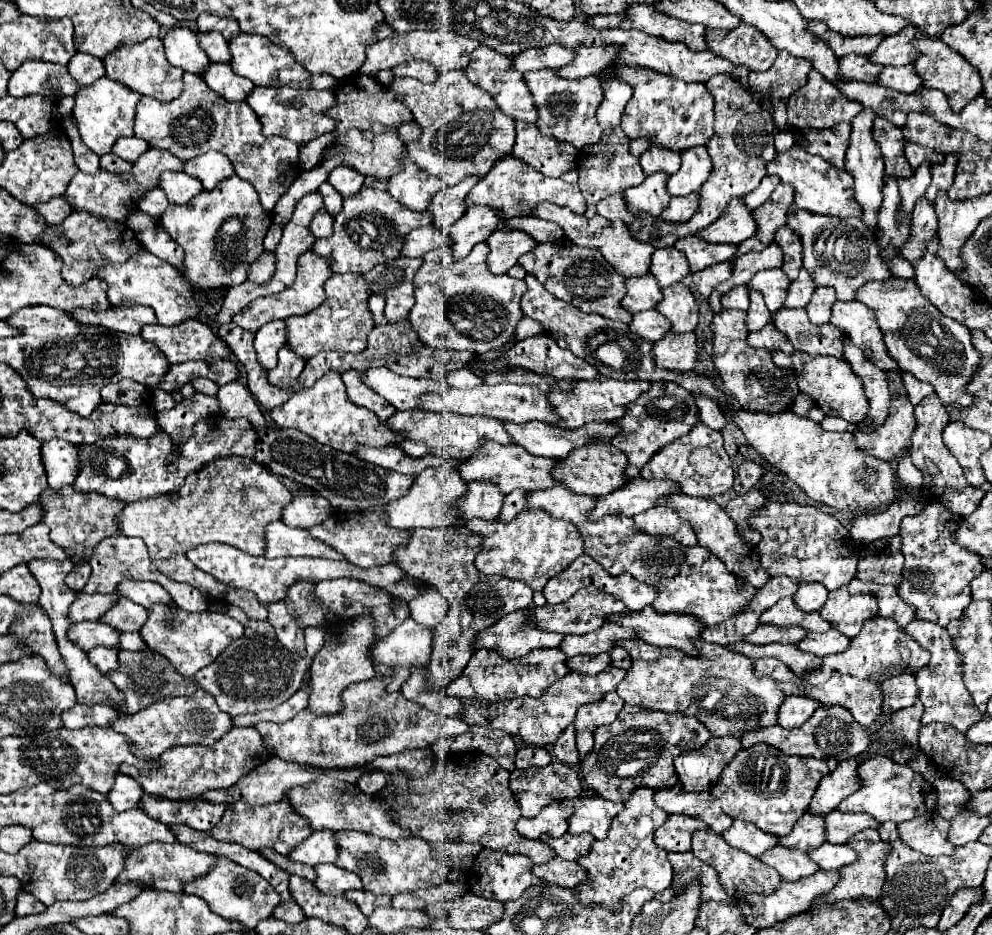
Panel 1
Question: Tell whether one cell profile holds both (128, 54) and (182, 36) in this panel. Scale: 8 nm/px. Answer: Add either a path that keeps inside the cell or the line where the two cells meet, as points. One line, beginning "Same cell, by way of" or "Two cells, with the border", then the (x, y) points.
Two cells, with the border (162, 37), (164, 51), (166, 57), (168, 58), (168, 61), (173, 66), (180, 67), (180, 69), (183, 69), (185, 72)

